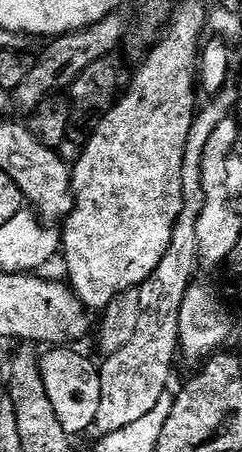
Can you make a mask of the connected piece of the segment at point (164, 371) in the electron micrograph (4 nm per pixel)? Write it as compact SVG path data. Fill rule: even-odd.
M184 215L175 221L175 229L171 233L171 245L167 245L167 253L163 253L163 261L155 265L155 273L147 277L139 288L139 305L141 306L141 316L139 325L135 328L135 333L131 336L131 341L123 345L113 355L108 356L100 364L101 372L101 392L99 393L99 413L95 424L96 430L100 430L102 436L113 434L117 429L126 428L142 416L146 416L155 409L159 402L159 397L167 392L165 382L169 379L169 370L173 367L173 354L176 356L179 351L177 338L179 337L179 309L183 305L183 297L189 292L190 287L194 286L195 279L193 274L199 271L199 233L197 226L199 217L189 217Z

